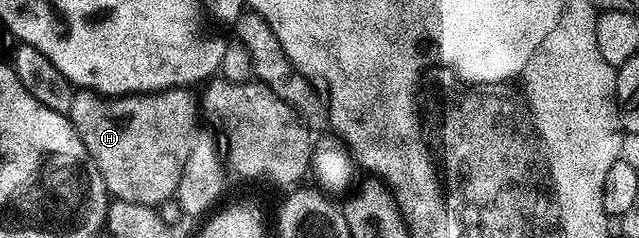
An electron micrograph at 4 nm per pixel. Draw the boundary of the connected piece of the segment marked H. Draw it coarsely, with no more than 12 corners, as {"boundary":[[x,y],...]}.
{"boundary":[[77,90],[67,116],[113,200],[175,196],[198,103]]}

